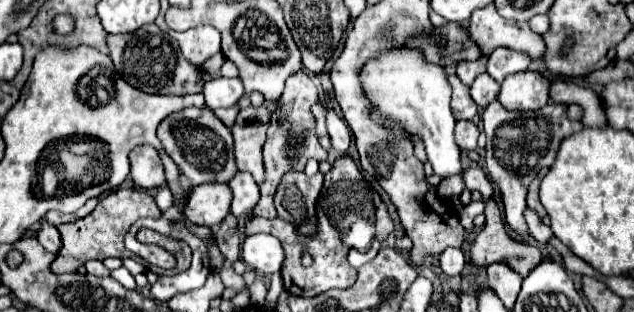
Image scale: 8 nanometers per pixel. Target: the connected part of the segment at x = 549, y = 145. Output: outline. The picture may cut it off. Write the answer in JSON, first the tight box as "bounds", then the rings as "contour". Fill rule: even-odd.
{"bounds":[484,102,584,236],"contour":[[[492,102],[484,114],[484,132],[486,132],[486,168],[488,176],[496,182],[496,186],[502,192],[504,200],[504,218],[506,224],[520,236],[528,234],[528,226],[524,220],[524,208],[526,208],[526,192],[536,176],[536,172],[544,166],[552,166],[556,160],[556,152],[560,148],[560,142],[576,132],[580,132],[584,126],[582,122],[570,122],[566,116],[566,106],[550,102],[542,110],[536,112],[518,112],[518,110],[506,110],[500,102]]]}

